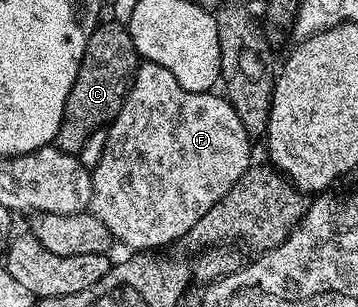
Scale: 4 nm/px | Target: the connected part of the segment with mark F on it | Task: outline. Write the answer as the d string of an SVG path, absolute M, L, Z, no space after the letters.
M141 61L136 67L136 78L132 82L132 87L128 89L128 95L118 116L107 127L107 134L108 139L104 142L104 151L101 152L96 167L93 165L90 170L92 175L90 211L98 220L102 220L103 224L106 224L106 228L109 229L117 243L125 242L132 252L156 252L161 249L159 246L168 246L171 242L179 243L184 234L190 232L190 228L194 228L194 224L198 224L198 220L202 220L202 216L206 216L206 212L210 212L210 208L214 208L214 204L218 204L218 200L222 200L222 196L226 196L226 192L230 192L230 188L234 188L234 184L254 162L254 158L252 158L253 139L246 132L242 120L238 120L238 116L228 103L227 98L216 92L186 91L181 84L178 84L178 80L171 75L170 71L156 63L147 61Z

